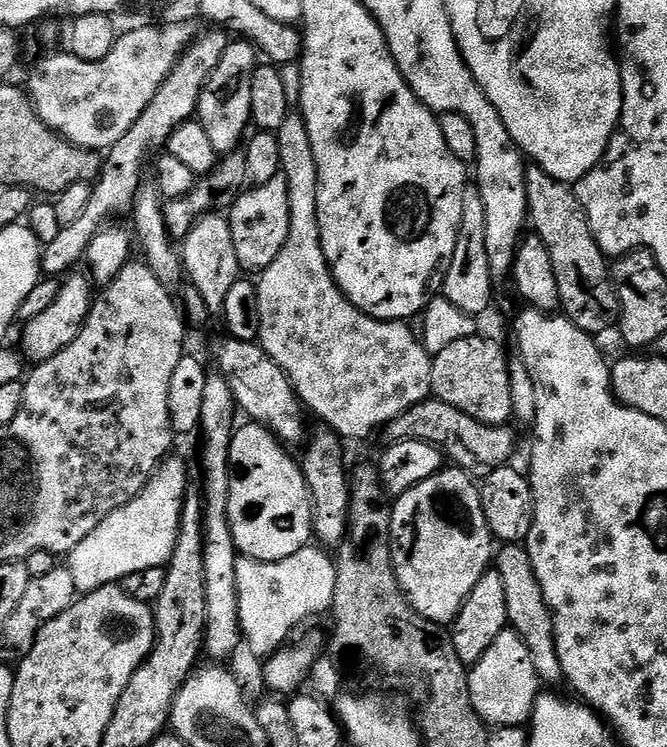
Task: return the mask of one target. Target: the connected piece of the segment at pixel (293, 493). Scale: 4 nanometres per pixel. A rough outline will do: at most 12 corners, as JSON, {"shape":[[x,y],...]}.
{"shape":[[262,424],[235,429],[228,521],[240,556],[313,539],[299,463]]}

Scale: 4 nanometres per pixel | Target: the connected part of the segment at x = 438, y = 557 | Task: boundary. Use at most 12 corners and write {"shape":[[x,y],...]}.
{"shape":[[445,466],[395,497],[392,563],[445,626],[494,560],[482,488]]}

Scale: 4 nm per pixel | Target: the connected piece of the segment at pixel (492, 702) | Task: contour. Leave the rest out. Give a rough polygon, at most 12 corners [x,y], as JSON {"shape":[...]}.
{"shape":[[505,630],[471,665],[485,724],[527,725],[542,681],[531,650]]}

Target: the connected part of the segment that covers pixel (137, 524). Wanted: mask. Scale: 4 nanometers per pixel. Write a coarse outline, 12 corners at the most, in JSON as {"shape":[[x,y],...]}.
{"shape":[[165,459],[72,552],[77,593],[164,568],[188,468]]}

